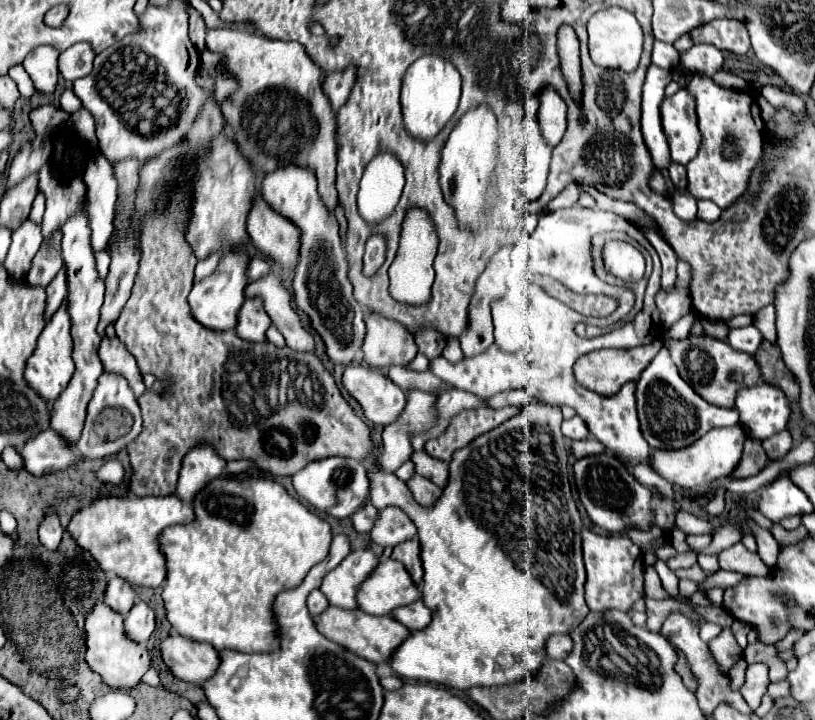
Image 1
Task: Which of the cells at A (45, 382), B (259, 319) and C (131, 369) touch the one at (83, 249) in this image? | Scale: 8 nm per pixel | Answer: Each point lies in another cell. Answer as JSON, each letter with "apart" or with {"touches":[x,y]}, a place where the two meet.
{"A":{"touches":[72,349]},"B":"apart","C":{"touches":[98,354]}}

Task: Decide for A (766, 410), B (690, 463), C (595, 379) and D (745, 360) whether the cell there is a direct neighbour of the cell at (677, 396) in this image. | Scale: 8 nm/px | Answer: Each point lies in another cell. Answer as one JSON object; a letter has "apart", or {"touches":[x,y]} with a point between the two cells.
{"A":{"touches":[738,414]},"B":{"touches":[696,439]},"C":{"touches":[648,363]},"D":{"touches":[691,386]}}

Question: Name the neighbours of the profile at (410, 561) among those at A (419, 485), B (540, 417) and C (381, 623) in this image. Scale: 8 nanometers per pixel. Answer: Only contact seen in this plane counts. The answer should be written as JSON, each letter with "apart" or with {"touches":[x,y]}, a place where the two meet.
{"A":"apart","B":{"touches":[421,560]},"C":"apart"}

